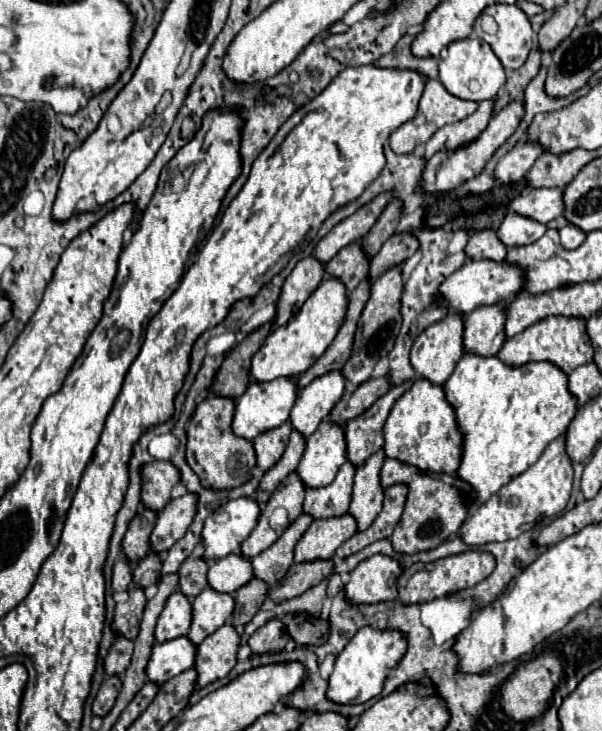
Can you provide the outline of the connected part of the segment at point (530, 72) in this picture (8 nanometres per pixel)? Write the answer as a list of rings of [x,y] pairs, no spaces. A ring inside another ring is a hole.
[[[532,51],[528,55],[526,63],[520,69],[512,71],[510,77],[508,77],[508,81],[506,81],[504,91],[510,95],[510,101],[518,101],[520,99],[522,91],[538,75],[538,71],[540,71],[540,51]]]

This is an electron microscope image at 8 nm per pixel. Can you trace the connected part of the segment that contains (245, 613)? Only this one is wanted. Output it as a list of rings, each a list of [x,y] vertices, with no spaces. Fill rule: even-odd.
[[[250,579],[242,589],[236,591],[236,597],[234,597],[236,607],[232,613],[232,625],[234,627],[240,629],[260,611],[260,605],[266,599],[266,589],[268,589],[268,585],[264,581]]]

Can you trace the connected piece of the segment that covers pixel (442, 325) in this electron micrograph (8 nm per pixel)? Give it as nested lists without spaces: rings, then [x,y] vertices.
[[[452,311],[440,323],[434,323],[432,327],[424,329],[416,337],[416,341],[412,345],[412,351],[410,351],[410,363],[416,371],[416,375],[428,379],[434,385],[446,383],[446,379],[452,375],[458,359],[464,353],[464,349],[462,349],[462,331],[464,331],[464,321],[462,321],[460,315],[452,315]]]

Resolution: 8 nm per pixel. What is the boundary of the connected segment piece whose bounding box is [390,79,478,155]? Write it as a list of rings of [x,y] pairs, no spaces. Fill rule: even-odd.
[[[428,79],[428,81],[426,81],[426,87],[424,87],[424,93],[422,93],[422,99],[420,99],[420,107],[418,107],[416,117],[410,121],[406,121],[404,125],[400,125],[400,127],[390,135],[390,147],[392,147],[392,151],[398,153],[398,155],[412,153],[412,149],[414,149],[416,145],[426,143],[440,127],[444,127],[444,125],[448,125],[448,123],[454,123],[454,121],[460,121],[460,119],[472,115],[476,109],[478,109],[478,103],[458,99],[458,97],[450,95],[440,81]]]

